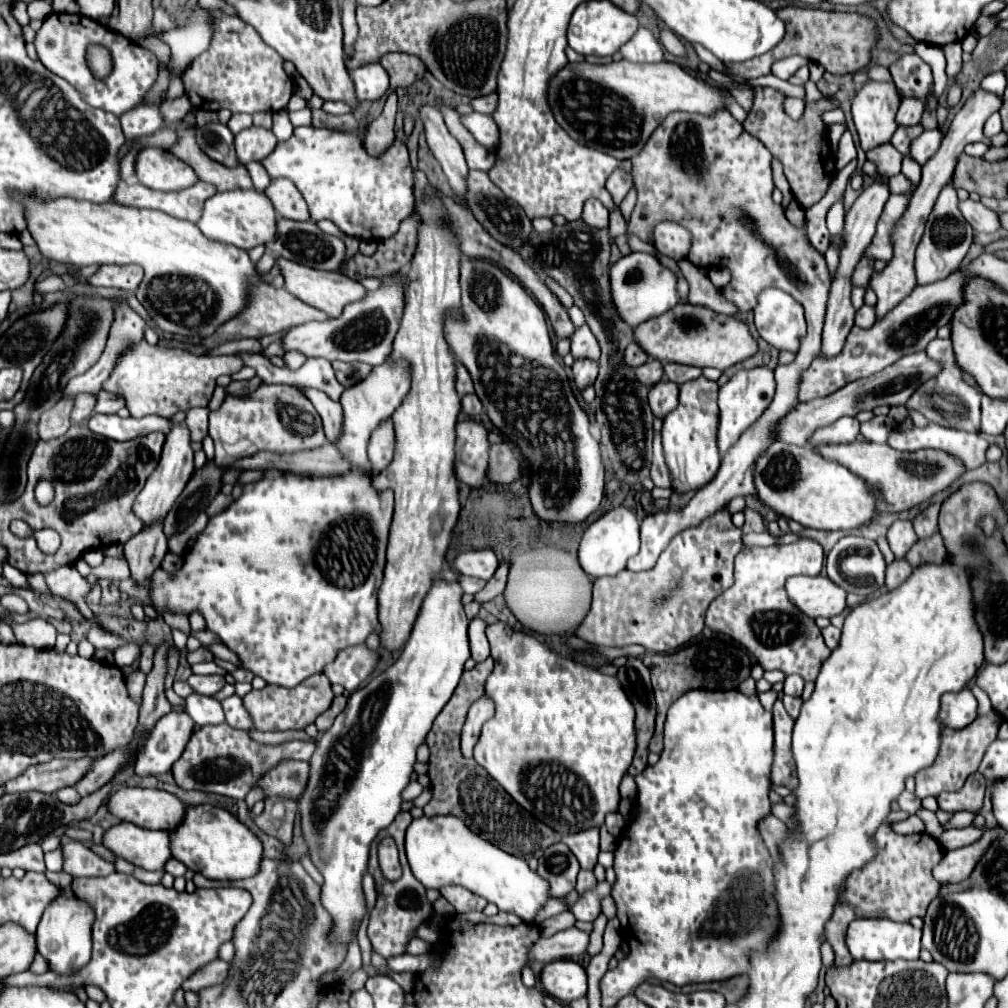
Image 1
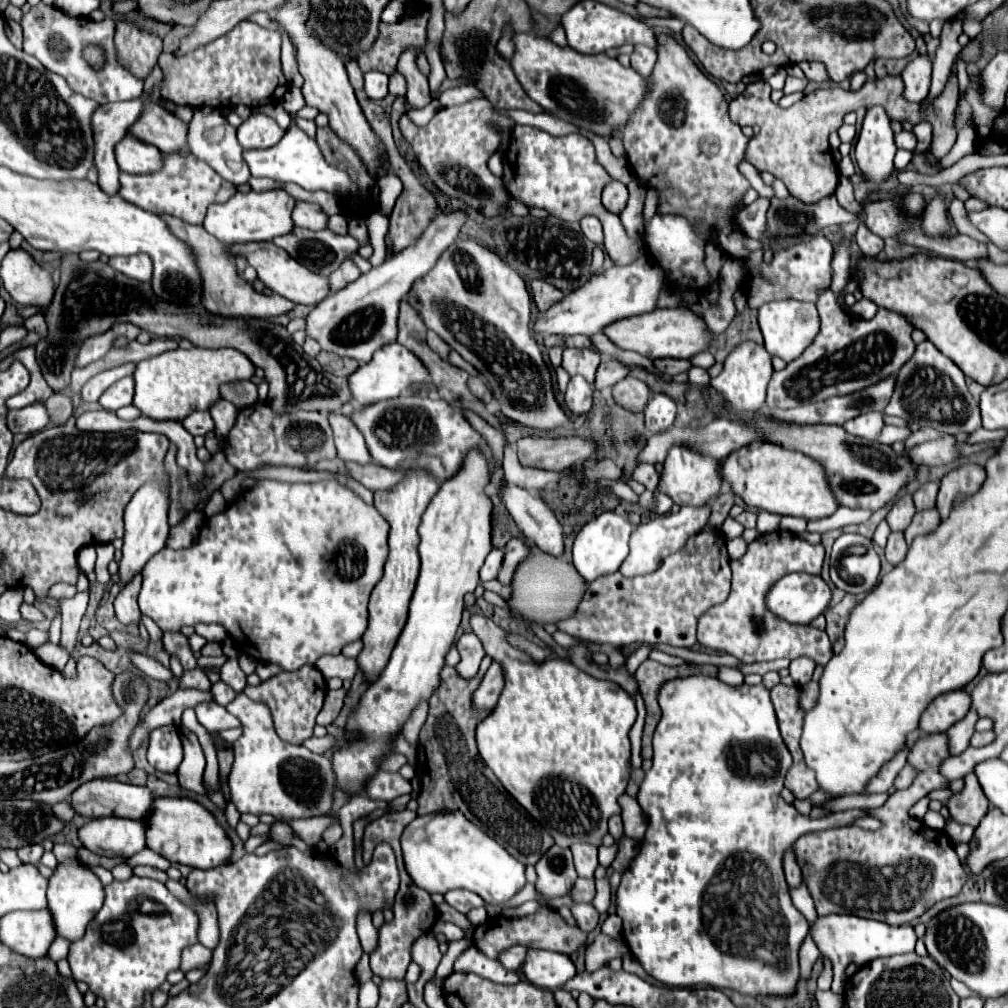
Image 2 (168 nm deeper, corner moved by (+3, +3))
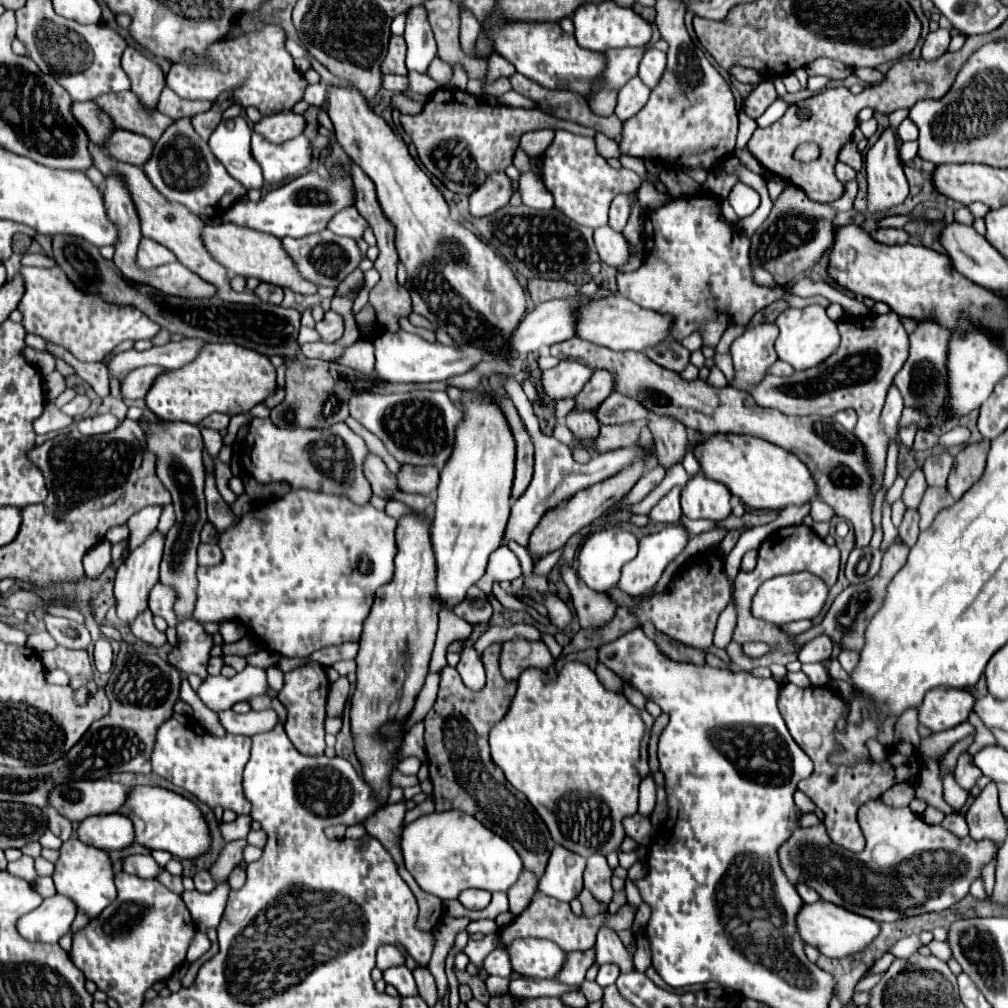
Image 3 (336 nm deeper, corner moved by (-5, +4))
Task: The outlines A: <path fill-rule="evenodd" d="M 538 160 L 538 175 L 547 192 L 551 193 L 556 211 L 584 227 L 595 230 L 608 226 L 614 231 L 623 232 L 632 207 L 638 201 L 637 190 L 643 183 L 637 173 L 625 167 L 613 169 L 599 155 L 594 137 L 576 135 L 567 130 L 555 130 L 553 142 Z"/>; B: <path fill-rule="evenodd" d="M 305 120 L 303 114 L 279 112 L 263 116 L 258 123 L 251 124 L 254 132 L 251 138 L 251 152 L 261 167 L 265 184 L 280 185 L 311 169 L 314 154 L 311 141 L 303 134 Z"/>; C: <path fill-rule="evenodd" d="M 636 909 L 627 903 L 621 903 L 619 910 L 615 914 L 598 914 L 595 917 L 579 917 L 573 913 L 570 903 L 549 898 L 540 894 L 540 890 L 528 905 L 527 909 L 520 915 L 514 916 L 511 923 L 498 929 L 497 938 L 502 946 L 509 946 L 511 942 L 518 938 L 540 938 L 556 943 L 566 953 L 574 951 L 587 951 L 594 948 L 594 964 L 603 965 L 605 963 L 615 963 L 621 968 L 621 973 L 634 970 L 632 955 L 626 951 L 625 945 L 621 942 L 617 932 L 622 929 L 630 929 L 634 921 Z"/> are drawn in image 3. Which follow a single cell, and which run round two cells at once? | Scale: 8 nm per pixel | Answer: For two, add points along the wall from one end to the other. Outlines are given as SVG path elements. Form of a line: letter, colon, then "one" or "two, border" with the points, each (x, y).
A: two, border (635, 193), (633, 191), (620, 192), (610, 202), (607, 211), (608, 225)
B: two, border (254, 132), (261, 134), (270, 142), (276, 143), (302, 134)
C: two, border (616, 932), (603, 924), (596, 932), (594, 947)

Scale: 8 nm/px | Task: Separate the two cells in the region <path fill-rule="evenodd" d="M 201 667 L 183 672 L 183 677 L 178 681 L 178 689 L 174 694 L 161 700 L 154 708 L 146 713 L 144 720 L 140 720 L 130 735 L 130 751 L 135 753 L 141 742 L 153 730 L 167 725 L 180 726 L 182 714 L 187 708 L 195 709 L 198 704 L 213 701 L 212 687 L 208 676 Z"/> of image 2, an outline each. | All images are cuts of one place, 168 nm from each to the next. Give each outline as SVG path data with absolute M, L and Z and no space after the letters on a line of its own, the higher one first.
M195 667L192 670L183 672L183 677L178 681L178 687L198 688L198 690L209 690L212 687L208 676L201 667Z
M178 687L174 694L161 700L154 708L146 713L144 720L140 720L130 735L130 751L135 753L141 742L150 735L153 730L167 725L180 726L182 714L187 708L195 709L198 704L213 701L211 690L198 690L198 688Z

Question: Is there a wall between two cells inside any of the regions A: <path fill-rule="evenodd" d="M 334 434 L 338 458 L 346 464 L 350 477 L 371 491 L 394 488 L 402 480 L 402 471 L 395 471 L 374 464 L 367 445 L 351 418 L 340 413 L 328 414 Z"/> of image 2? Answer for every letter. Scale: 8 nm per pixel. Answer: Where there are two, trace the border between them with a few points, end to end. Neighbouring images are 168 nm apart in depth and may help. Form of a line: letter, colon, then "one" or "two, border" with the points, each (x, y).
A: two, border (372, 461), (366, 464), (353, 461), (345, 463)

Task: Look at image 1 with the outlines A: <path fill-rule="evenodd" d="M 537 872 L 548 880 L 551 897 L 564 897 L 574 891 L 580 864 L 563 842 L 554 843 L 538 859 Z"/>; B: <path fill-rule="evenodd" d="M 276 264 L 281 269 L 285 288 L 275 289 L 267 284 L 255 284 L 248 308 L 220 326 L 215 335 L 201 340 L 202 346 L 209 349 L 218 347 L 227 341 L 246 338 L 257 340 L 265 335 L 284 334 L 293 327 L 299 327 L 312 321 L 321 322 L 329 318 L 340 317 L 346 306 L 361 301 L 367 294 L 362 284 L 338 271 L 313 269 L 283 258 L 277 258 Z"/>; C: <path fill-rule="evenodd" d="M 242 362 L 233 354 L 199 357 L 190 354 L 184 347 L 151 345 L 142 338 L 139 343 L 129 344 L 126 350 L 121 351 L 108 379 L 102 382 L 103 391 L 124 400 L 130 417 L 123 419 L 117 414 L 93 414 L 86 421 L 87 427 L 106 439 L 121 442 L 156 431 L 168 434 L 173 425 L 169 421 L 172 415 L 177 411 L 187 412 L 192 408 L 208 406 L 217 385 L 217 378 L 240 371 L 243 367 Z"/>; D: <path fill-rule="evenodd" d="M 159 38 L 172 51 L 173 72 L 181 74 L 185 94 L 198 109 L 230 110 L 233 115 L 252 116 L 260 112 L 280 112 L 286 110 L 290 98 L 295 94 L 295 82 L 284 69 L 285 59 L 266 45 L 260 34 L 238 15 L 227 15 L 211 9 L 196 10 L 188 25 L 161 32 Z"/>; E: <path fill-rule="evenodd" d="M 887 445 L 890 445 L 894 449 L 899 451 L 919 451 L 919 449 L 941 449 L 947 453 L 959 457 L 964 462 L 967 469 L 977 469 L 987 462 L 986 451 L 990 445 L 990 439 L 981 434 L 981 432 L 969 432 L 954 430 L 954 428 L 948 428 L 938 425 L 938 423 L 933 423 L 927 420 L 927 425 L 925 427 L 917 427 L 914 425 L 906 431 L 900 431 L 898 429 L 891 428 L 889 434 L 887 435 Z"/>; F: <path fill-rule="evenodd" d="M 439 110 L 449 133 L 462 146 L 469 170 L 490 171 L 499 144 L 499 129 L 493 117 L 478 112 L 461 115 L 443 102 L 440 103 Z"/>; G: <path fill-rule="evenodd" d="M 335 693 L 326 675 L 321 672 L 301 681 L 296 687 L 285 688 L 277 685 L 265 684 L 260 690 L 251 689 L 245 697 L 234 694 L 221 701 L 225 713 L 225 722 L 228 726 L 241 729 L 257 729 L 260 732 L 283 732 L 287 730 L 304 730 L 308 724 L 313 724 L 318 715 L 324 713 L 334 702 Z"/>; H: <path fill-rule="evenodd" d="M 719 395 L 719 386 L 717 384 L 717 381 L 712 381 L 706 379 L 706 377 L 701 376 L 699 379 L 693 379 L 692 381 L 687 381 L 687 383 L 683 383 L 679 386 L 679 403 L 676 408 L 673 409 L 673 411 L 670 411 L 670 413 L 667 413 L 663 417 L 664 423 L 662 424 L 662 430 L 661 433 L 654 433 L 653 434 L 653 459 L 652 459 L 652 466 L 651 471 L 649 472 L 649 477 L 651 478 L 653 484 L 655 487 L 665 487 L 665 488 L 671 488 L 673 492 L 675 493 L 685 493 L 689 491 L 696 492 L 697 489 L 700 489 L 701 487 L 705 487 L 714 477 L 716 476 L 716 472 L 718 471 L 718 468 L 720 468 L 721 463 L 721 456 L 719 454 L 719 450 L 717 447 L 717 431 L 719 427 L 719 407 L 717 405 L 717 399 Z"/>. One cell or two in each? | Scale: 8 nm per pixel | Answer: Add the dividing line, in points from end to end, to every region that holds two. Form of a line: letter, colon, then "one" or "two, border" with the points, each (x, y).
A: one
B: two, border (285, 287), (302, 301), (319, 308), (329, 317)
C: two, border (130, 416), (138, 417), (145, 414), (155, 414), (168, 418)
D: two, border (206, 11), (211, 30), (209, 44), (205, 50), (185, 67), (182, 74)
E: one
F: two, border (459, 114), (458, 118), (461, 124), (479, 142), (494, 152)
G: two, border (242, 698), (242, 704), (249, 714), (253, 727)
H: two, border (661, 433), (661, 445), (664, 461), (667, 464), (671, 479), (671, 487)

